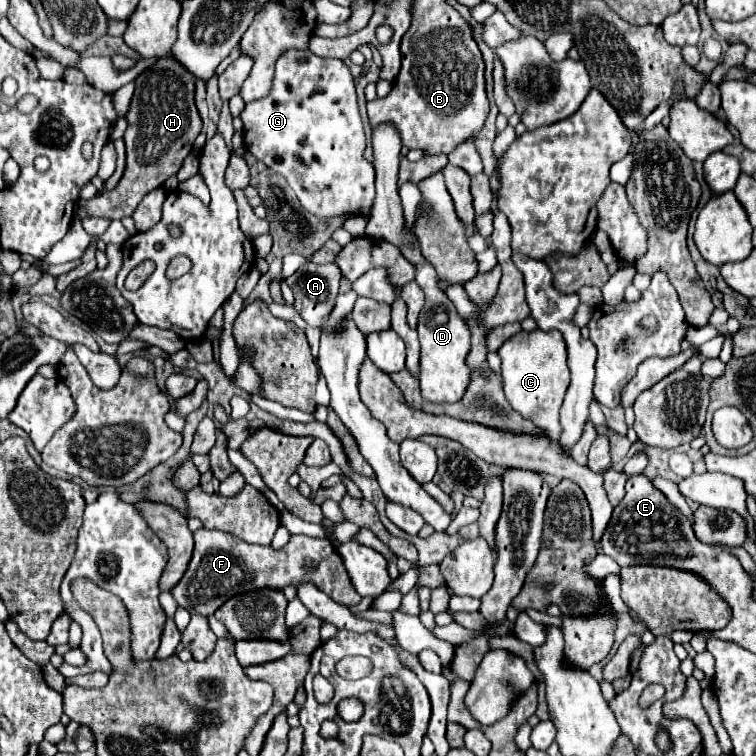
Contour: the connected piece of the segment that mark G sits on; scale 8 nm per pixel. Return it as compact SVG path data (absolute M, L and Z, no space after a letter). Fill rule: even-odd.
M287 49L287 53L281 53L277 59L271 93L265 99L247 103L241 111L241 121L245 149L249 149L251 155L263 161L271 171L283 175L303 209L311 215L323 219L349 217L358 213L358 209L373 207L375 173L371 161L363 157L367 141L357 105L355 81L349 67L341 59L317 57L307 49Z

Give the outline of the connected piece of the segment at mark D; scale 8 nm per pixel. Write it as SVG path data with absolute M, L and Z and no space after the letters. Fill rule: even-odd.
M419 247L413 251L401 249L401 253L415 263L417 277L415 281L425 291L425 307L419 313L419 343L421 343L421 359L419 359L419 383L421 395L433 403L455 403L463 397L469 385L469 369L465 365L465 357L469 353L469 329L467 323L459 317L455 305L447 299L447 295L437 285L435 269L423 259Z

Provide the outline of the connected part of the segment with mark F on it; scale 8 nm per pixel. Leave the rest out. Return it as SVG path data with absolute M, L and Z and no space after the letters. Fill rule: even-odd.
M199 529L193 533L193 537L195 537L195 549L187 573L181 577L179 585L171 589L171 595L175 597L177 605L187 609L189 613L199 613L209 617L233 595L263 587L285 589L287 585L299 585L303 581L315 583L333 601L345 607L361 603L361 595L353 589L351 579L347 577L343 559L339 557L337 549L331 545L329 539L291 535L291 541L281 551L275 551L269 545L261 547L239 541L237 537L225 531Z

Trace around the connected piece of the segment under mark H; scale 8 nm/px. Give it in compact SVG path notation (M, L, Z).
M173 57L159 59L135 79L135 93L125 119L129 123L123 137L127 145L127 169L115 189L97 193L93 199L81 199L77 203L75 213L81 219L85 215L107 217L111 221L131 217L149 191L161 187L167 177L179 171L203 127L195 105L195 75L183 69L183 65L179 65Z

